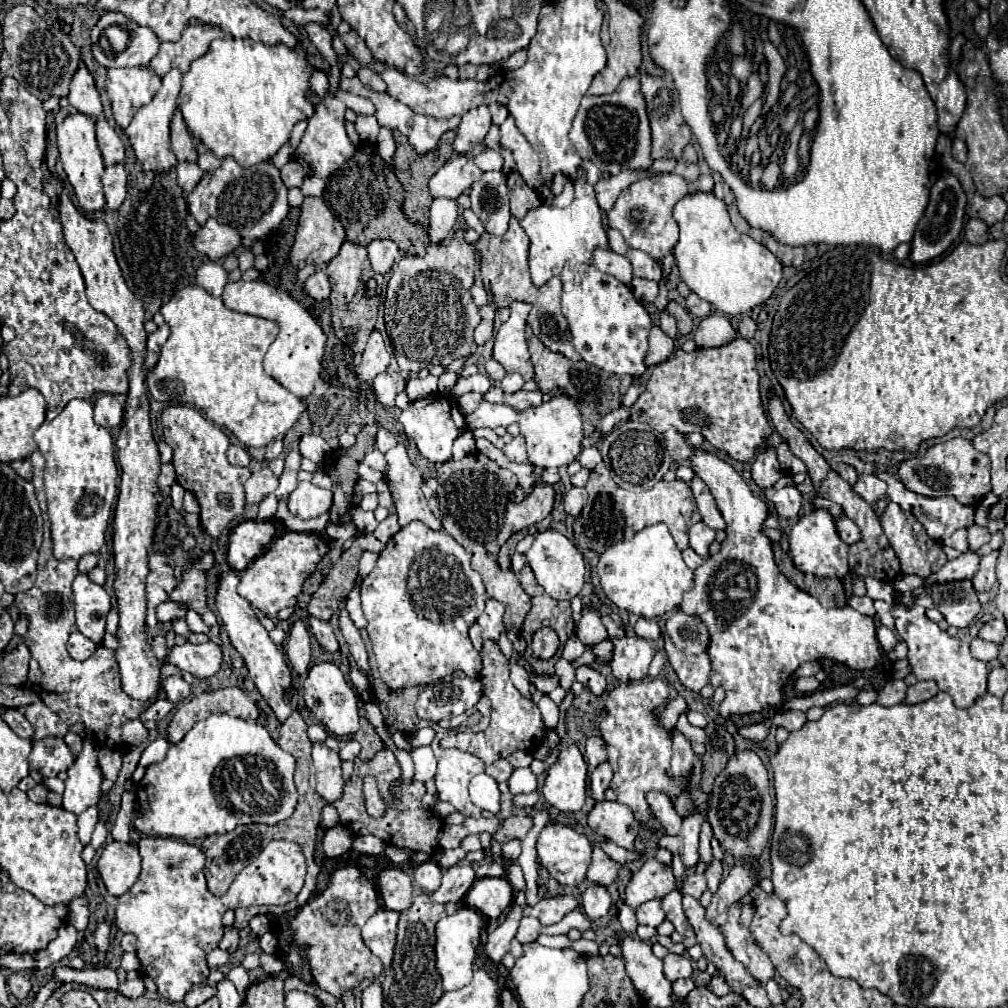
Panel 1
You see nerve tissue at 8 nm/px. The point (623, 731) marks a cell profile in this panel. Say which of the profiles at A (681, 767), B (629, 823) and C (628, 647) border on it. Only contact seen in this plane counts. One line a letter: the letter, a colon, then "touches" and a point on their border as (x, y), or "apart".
A: touches (669, 763)
B: touches (631, 810)
C: touches (630, 681)

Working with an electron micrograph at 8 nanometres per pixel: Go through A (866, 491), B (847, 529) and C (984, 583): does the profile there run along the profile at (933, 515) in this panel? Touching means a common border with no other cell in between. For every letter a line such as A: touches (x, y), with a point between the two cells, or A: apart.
A: touches (884, 482)
B: apart
C: apart

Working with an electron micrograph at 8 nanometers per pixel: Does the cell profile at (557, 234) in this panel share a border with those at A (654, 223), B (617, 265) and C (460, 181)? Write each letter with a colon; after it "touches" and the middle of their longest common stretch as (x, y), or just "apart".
A: touches (604, 220)
B: touches (594, 249)
C: apart

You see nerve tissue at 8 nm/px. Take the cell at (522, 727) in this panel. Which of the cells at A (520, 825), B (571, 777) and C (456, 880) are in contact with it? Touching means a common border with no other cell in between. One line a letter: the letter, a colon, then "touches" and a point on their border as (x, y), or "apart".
A: apart
B: apart
C: apart

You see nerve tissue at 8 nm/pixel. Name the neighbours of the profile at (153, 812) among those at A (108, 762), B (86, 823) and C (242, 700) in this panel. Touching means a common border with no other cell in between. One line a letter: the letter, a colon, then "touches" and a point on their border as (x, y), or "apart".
A: apart
B: apart
C: touches (208, 716)

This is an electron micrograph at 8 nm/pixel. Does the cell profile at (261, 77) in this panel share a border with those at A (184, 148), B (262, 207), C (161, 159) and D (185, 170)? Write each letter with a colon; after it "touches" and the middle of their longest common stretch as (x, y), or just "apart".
A: touches (186, 124)
B: touches (242, 165)
C: touches (179, 91)
D: apart

